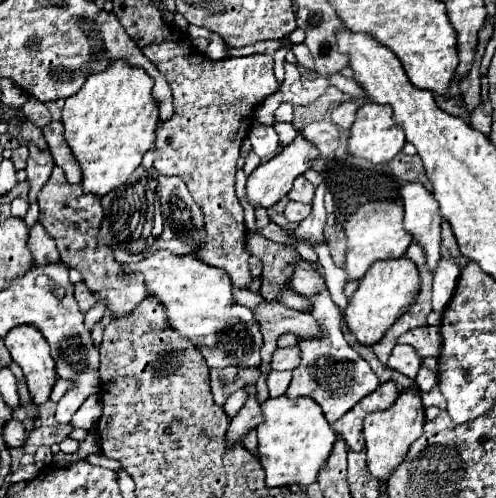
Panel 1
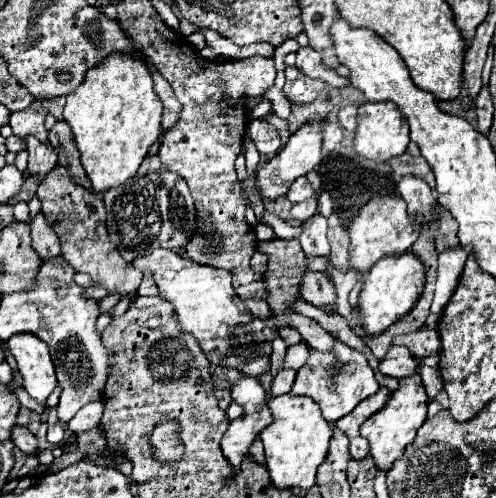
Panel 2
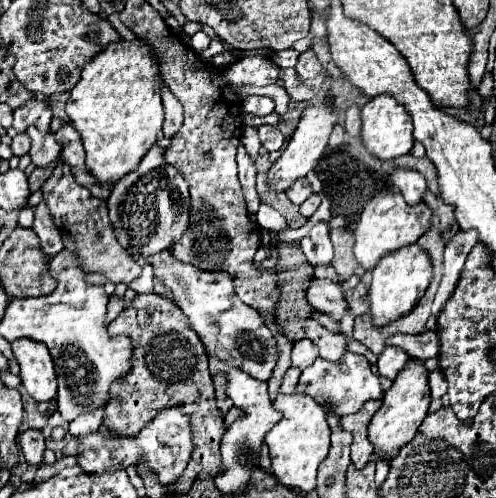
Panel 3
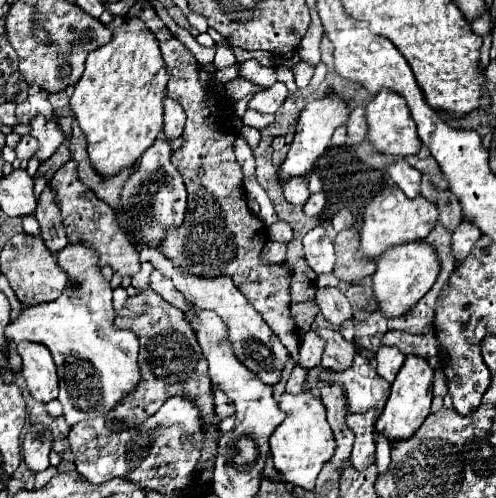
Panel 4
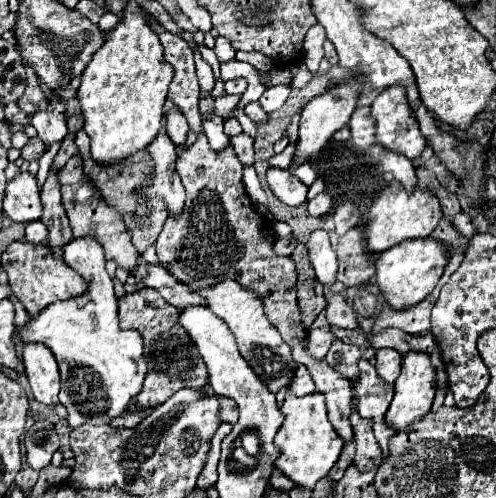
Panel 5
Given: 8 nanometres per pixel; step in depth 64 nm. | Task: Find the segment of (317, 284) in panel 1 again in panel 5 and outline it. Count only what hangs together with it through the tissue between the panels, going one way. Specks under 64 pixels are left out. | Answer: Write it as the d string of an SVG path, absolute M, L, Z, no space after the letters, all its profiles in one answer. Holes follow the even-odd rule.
M328 294L326 298L326 308L324 308L326 320L332 326L338 328L346 328L346 330L354 330L358 326L356 322L356 312L352 310L352 306L344 300L344 296L340 294Z

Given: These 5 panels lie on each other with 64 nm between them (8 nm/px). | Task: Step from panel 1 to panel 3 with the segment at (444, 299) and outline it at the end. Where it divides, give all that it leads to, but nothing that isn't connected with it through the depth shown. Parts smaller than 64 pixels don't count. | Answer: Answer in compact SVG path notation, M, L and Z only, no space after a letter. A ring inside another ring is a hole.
M474 230L470 232L460 232L454 240L450 240L446 244L444 250L444 274L442 274L442 282L438 286L434 304L432 304L432 314L438 316L440 310L444 308L444 304L448 302L450 294L454 292L454 286L458 282L460 270L466 262L466 256L470 254L470 250L474 248L474 244L478 242L478 234Z

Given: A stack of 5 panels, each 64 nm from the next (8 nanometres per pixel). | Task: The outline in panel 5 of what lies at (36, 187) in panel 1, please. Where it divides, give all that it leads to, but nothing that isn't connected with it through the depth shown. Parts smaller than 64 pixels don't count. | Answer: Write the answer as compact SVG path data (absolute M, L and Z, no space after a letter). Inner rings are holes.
M48 92L50 106L46 110L38 110L30 116L32 126L38 130L38 138L50 148L54 142L62 142L66 136L66 114L64 104L54 96L54 92Z

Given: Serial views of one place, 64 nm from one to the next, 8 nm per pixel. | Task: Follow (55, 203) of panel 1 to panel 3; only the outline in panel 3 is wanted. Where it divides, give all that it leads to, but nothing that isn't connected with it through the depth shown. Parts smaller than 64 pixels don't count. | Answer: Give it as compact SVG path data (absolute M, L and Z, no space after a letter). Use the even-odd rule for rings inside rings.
M58 162L52 170L52 176L42 184L42 200L46 202L50 216L60 228L64 248L76 252L76 262L87 273L103 273L109 282L125 283L128 287L141 274L142 268L124 248L120 248L116 236L112 236L112 224L108 220L106 202L94 198L84 186L72 180L70 168L64 162Z

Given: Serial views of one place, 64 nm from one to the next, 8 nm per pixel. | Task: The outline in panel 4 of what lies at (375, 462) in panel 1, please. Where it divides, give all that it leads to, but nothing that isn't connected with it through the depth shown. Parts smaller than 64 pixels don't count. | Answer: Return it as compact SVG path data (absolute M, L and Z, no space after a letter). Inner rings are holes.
M406 356L404 366L400 368L396 380L392 382L388 402L380 416L376 418L374 432L386 436L390 442L400 442L412 438L412 434L422 426L424 418L430 414L430 402L432 402L432 368L426 360L420 360L420 356Z

